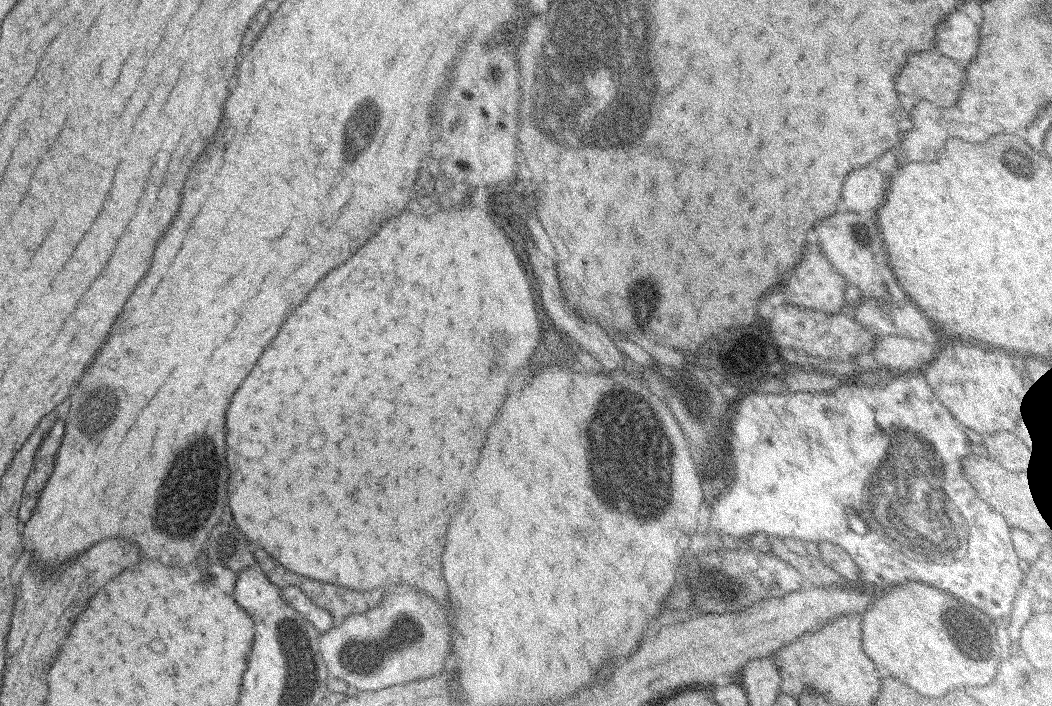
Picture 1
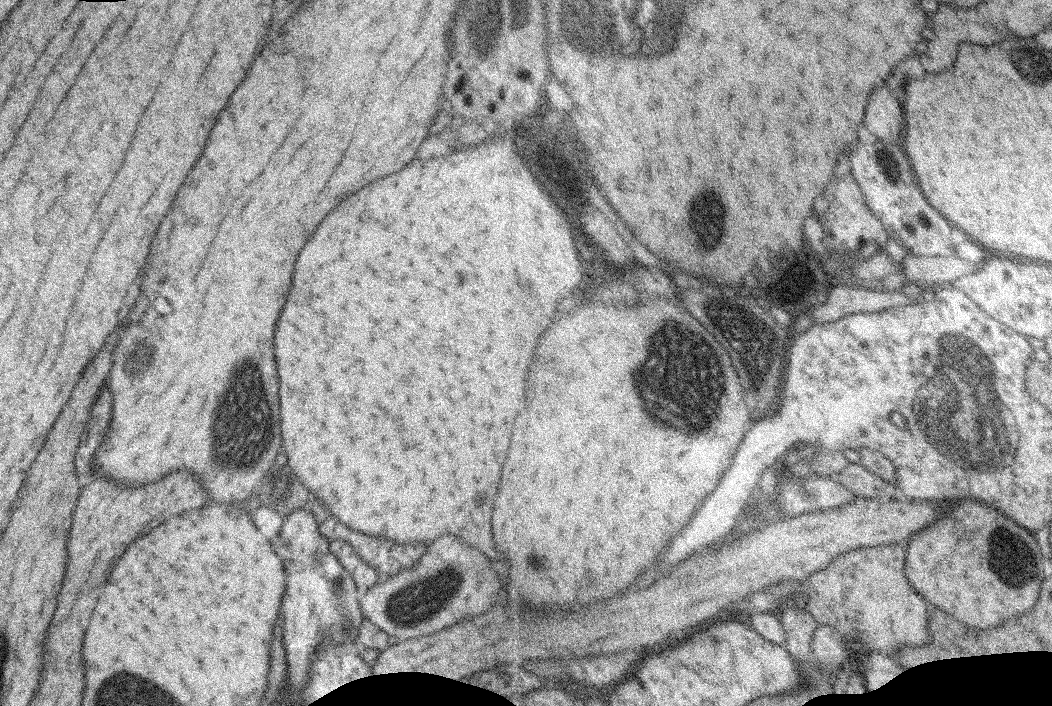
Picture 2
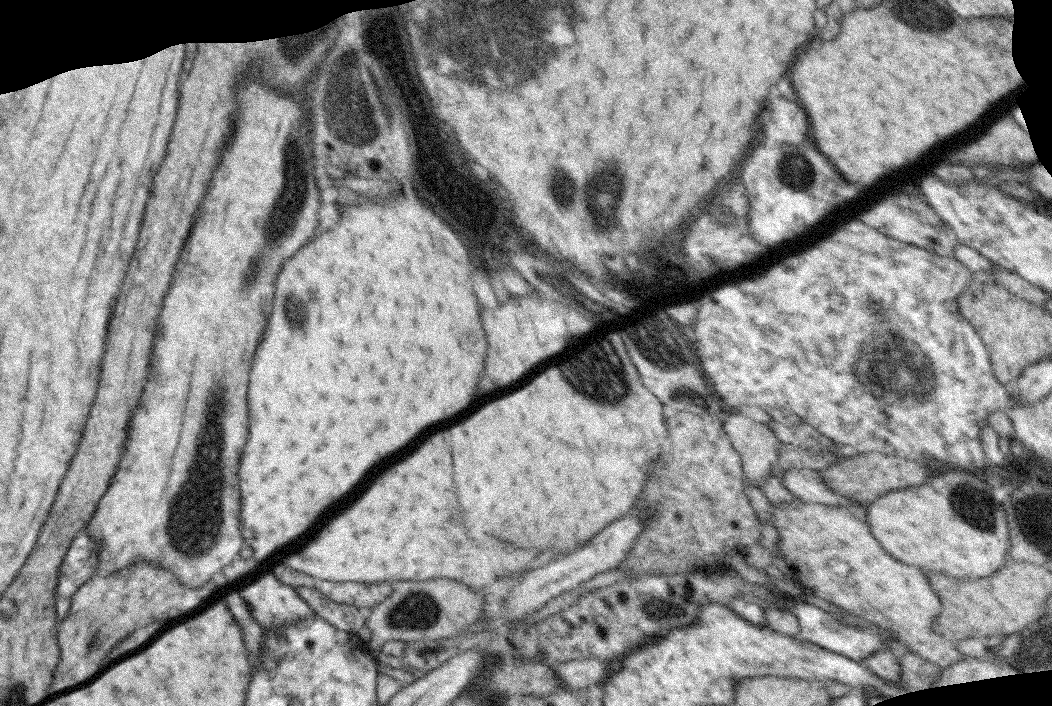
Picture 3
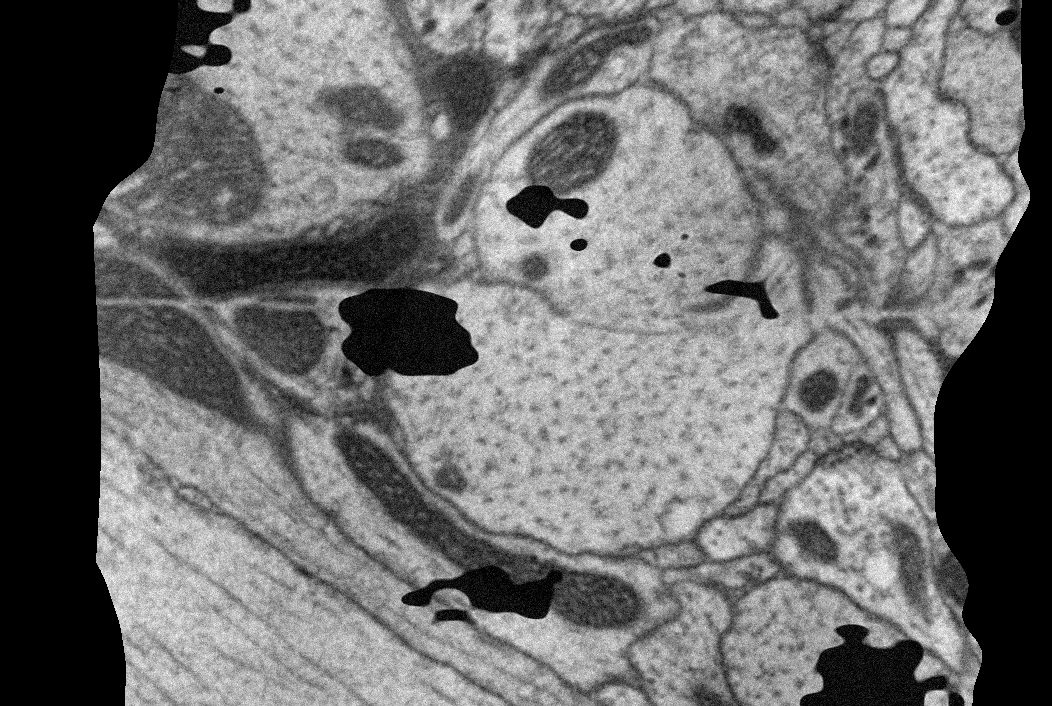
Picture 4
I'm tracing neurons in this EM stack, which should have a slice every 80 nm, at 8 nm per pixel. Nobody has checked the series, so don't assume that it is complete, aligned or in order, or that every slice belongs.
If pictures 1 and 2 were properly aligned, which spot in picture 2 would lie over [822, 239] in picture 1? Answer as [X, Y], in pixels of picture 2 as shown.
[856, 163]

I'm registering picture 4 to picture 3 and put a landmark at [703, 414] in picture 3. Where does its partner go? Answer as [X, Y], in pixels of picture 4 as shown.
[661, 39]

